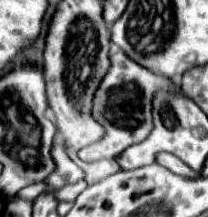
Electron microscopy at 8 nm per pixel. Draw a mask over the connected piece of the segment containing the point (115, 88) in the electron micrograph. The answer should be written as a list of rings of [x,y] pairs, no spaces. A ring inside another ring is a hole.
[[[122,50],[110,56],[112,66],[106,78],[102,80],[96,96],[94,96],[94,118],[104,126],[106,136],[96,144],[90,144],[80,150],[80,160],[96,162],[102,158],[116,158],[122,150],[132,144],[142,142],[152,132],[152,100],[158,92],[182,92],[180,86],[162,80],[162,76],[154,76],[154,72],[146,72],[140,64],[134,64]]]

